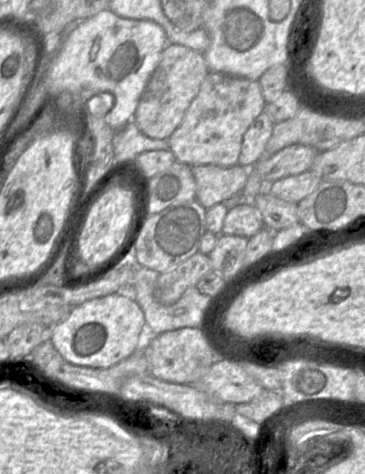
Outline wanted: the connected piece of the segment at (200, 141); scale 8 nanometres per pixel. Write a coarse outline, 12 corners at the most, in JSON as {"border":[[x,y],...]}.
{"border":[[209,71],[168,138],[178,162],[238,164],[257,80]]}

